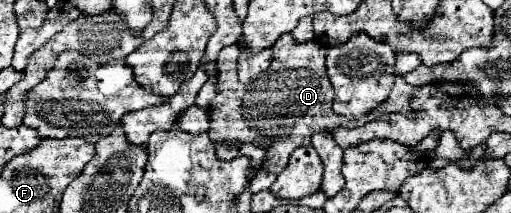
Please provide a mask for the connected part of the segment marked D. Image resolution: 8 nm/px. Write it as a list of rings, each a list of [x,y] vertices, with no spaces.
[[[290,33],[280,35],[280,39],[272,47],[272,63],[268,71],[264,71],[256,83],[240,85],[236,77],[236,43],[228,45],[220,51],[220,75],[218,75],[218,93],[210,103],[210,119],[212,127],[208,131],[214,145],[220,143],[252,143],[266,149],[264,163],[260,171],[266,173],[280,173],[290,153],[296,147],[308,147],[310,137],[318,131],[332,131],[336,127],[358,127],[366,121],[374,121],[384,113],[400,113],[400,115],[416,115],[410,107],[410,97],[418,87],[408,85],[404,77],[394,81],[392,93],[386,101],[382,101],[376,109],[362,115],[358,121],[344,119],[342,115],[332,111],[334,91],[326,75],[324,63],[326,47],[316,41],[298,43],[292,39]]]

